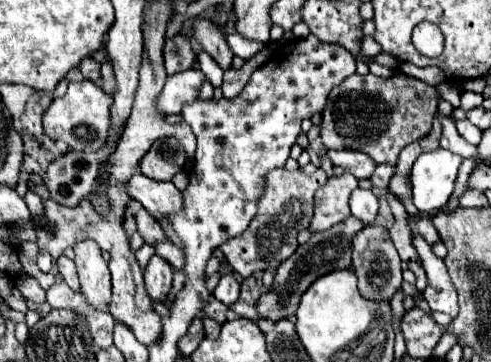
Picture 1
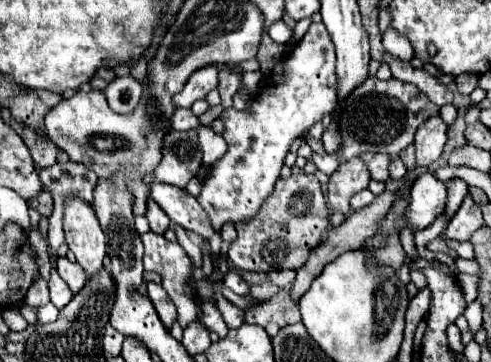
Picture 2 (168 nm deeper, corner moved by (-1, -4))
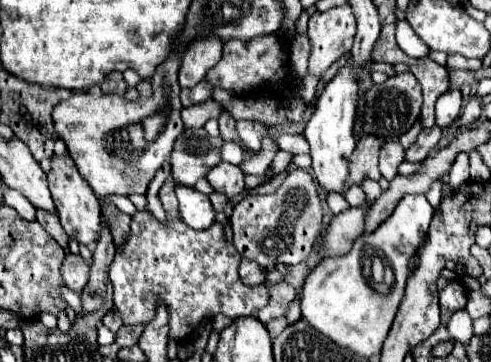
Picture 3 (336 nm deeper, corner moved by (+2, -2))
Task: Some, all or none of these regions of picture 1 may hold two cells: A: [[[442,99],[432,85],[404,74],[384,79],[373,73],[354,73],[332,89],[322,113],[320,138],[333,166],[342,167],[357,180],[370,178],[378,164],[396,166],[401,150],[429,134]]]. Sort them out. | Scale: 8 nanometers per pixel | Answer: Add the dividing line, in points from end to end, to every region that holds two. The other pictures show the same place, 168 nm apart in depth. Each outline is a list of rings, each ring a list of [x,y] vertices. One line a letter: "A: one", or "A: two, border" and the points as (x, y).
A: two, border (327, 150), (360, 150), (377, 164)

